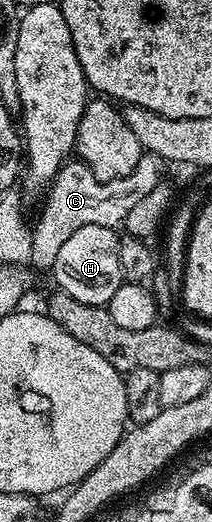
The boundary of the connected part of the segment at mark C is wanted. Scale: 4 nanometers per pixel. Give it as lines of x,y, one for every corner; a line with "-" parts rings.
143,153
139,159
139,164
126,176
114,180
98,180
86,163
81,161
63,163
49,184
48,190
50,192
46,195
46,204
43,205
38,220
35,223
33,220
28,259
30,258
38,267
53,268
56,253
60,253
60,245
64,245
64,241
68,241
68,237
72,237
72,233
76,233
76,229
80,229
84,225
117,228
119,225
125,224
128,213
132,213
134,206
139,201
144,201
144,197
148,197
148,193
152,193
152,189
156,189
159,183
163,182
162,167
164,168
164,161
158,155

